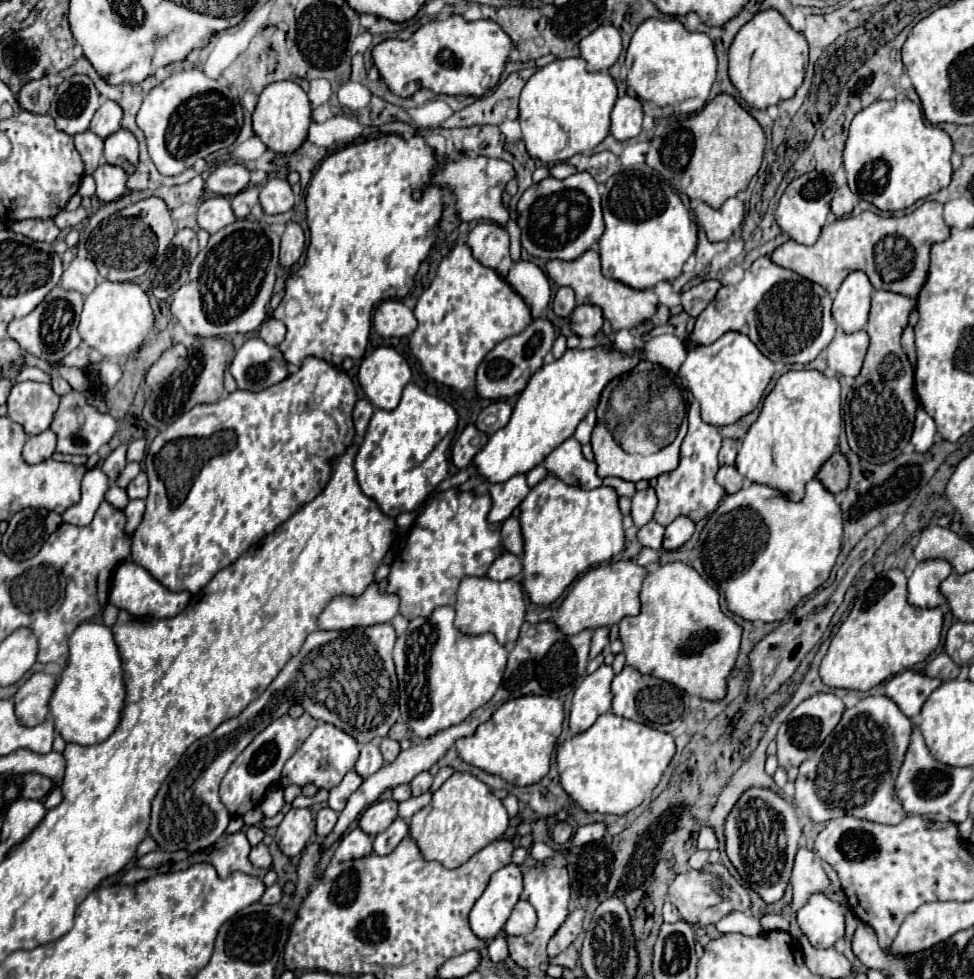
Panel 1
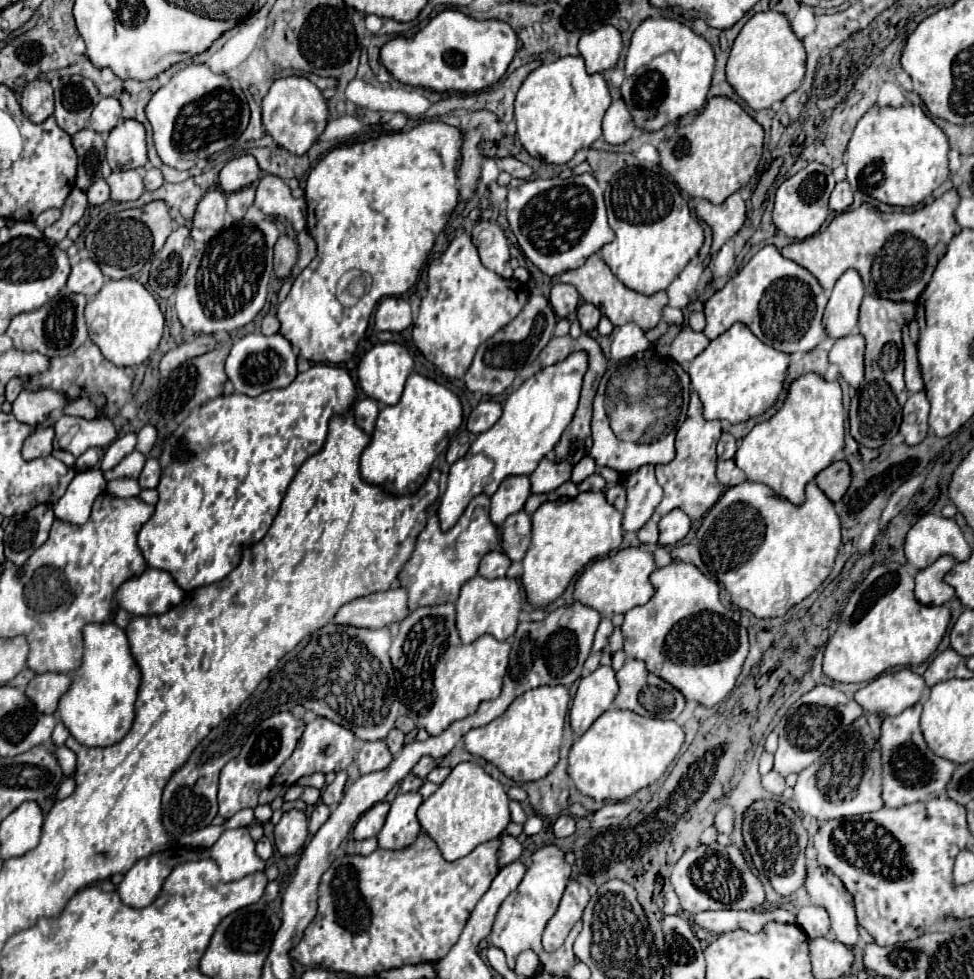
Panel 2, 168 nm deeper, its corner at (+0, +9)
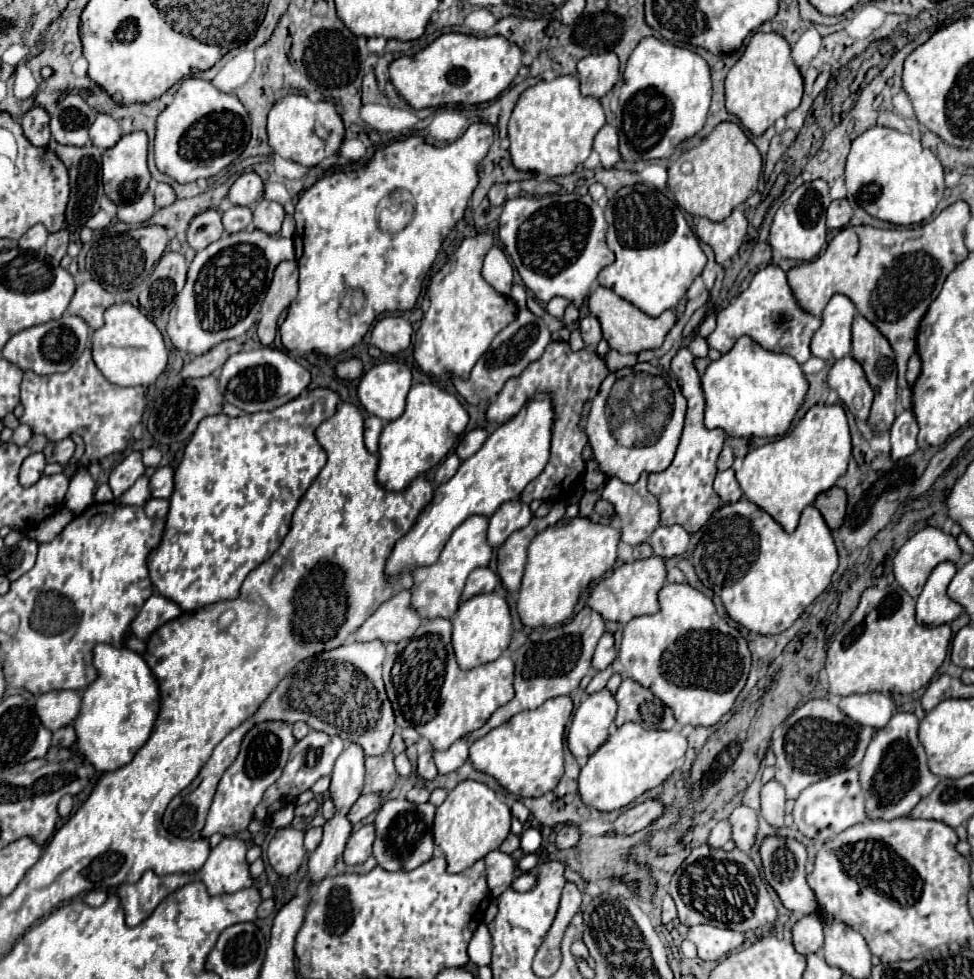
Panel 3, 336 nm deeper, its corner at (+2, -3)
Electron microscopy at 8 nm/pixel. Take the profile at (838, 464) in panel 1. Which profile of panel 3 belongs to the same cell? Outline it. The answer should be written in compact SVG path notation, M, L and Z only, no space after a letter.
M831 487L817 495L815 507L825 517L825 523L831 529L837 529L843 523L845 517L845 505L847 505L847 493L841 487Z

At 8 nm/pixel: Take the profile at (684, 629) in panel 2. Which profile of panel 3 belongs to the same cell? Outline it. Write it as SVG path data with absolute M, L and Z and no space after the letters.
M667 583L659 591L659 605L659 613L635 617L623 627L623 641L619 649L619 661L623 665L623 671L627 677L651 689L655 697L667 703L679 723L705 727L715 725L733 707L735 697L747 681L751 667L751 653L747 649L747 641L743 639L739 629L731 627L717 615L711 597L703 595L689 583Z

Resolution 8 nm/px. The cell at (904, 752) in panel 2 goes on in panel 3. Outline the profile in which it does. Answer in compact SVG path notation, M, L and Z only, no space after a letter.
M895 713L887 727L877 729L869 743L859 773L869 819L891 821L905 817L923 799L923 795L919 793L919 783L929 775L929 767L923 747L917 739L917 723L919 719L913 713Z

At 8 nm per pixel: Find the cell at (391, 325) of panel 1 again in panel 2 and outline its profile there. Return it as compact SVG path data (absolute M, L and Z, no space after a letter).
M387 297L379 303L375 311L375 329L401 333L413 323L411 305L401 297Z

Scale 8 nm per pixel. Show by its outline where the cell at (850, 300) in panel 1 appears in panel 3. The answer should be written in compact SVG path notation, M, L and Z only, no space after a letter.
M833 295L821 315L821 327L811 339L811 353L821 359L841 359L851 353L851 323L857 307L847 295Z

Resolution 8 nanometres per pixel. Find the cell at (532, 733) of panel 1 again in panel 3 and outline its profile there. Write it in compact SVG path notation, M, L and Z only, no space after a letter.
M553 697L533 711L521 711L501 727L491 729L485 737L473 741L469 745L469 761L477 771L495 777L513 795L541 797L555 789L563 775L563 737L571 711L571 697Z

